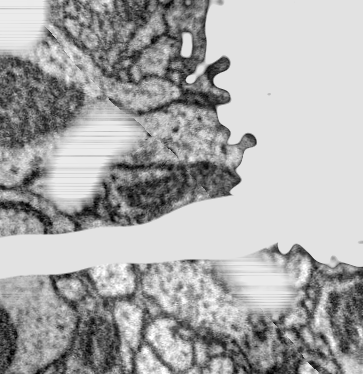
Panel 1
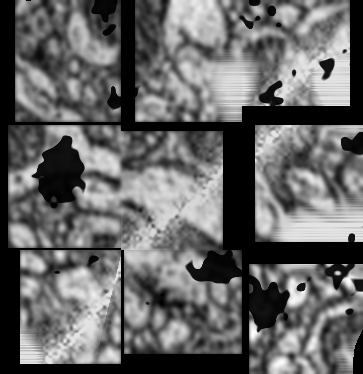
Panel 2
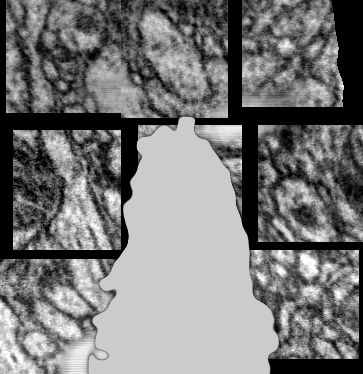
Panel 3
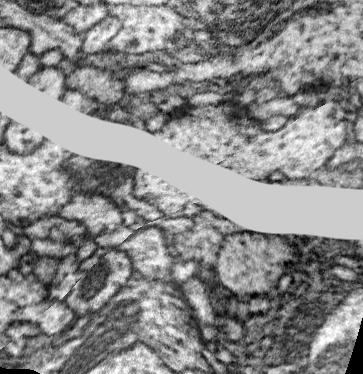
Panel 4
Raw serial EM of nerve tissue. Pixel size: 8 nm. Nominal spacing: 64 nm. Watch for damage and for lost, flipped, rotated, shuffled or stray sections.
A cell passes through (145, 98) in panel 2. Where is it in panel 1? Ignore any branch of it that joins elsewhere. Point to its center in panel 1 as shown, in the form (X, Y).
(153, 60)

